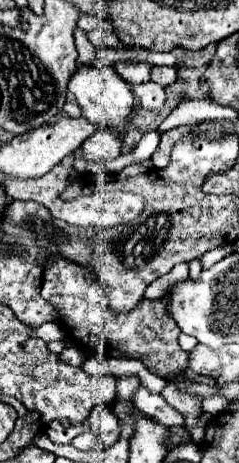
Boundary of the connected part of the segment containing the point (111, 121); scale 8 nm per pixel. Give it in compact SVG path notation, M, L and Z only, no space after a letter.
M95 65L77 67L77 71L71 75L69 91L75 95L83 111L83 117L87 117L91 123L95 123L97 127L107 127L111 131L115 129L119 135L127 133L127 127L131 123L129 117L135 101L133 101L133 93L129 91L129 85L115 71L115 67L95 67Z

